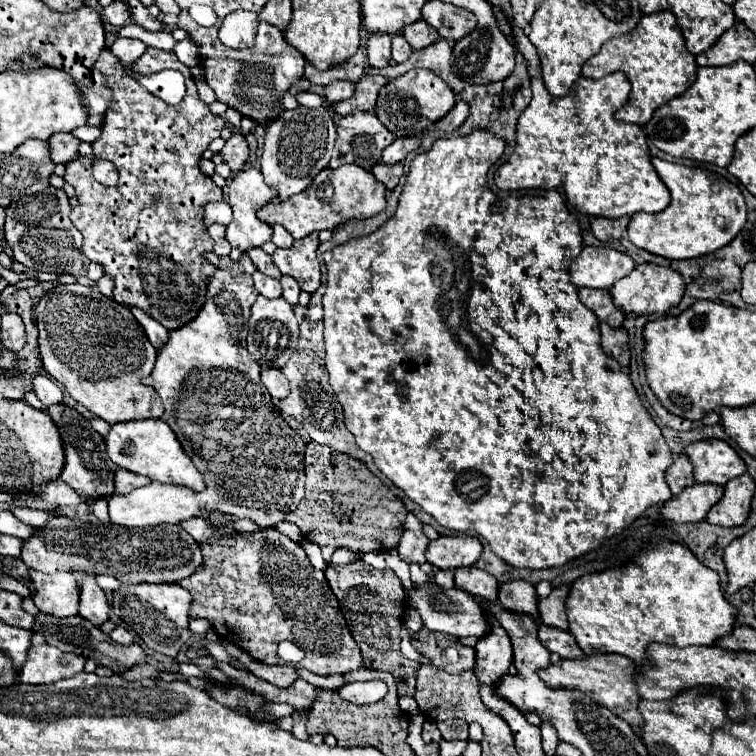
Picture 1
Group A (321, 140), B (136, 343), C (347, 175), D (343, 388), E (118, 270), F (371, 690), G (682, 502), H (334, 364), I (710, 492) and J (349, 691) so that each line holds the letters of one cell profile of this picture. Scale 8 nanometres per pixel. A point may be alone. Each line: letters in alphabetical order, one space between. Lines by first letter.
A
B
C
D H
E
F J
G I

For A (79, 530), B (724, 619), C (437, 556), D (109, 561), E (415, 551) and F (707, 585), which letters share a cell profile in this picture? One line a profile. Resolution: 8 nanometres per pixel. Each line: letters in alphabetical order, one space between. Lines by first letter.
A D
B F
C
E

